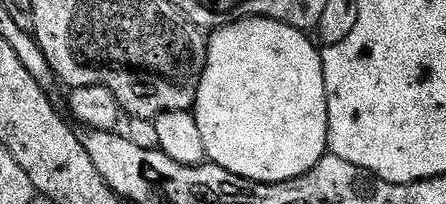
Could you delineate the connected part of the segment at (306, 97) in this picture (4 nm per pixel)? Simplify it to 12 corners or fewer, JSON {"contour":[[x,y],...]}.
{"contour":[[248,18],[214,29],[193,115],[246,180],[328,155],[320,49]]}

